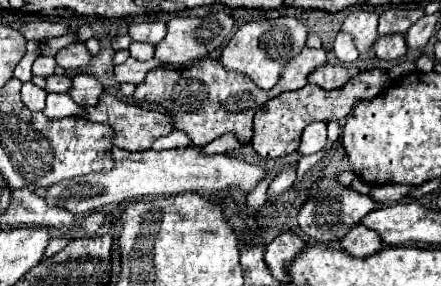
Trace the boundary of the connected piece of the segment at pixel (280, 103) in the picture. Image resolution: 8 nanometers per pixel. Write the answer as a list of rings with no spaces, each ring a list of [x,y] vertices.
[[[375,68],[375,70],[361,72],[359,76],[355,76],[355,80],[349,80],[345,86],[335,88],[335,90],[323,90],[323,88],[317,88],[313,84],[307,84],[301,90],[283,92],[279,96],[271,98],[257,112],[255,126],[253,126],[251,146],[253,146],[253,150],[261,158],[281,158],[281,156],[287,156],[287,154],[291,154],[293,150],[299,148],[301,132],[303,132],[303,128],[307,124],[311,124],[311,122],[343,120],[351,112],[351,108],[353,108],[353,104],[357,100],[371,100],[371,98],[375,98],[391,82],[393,80],[389,78],[387,70]]]

